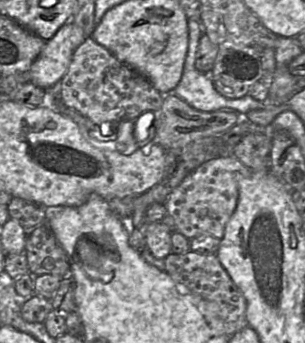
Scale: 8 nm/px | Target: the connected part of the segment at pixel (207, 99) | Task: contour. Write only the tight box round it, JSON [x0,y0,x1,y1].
[173,19,265,116]

